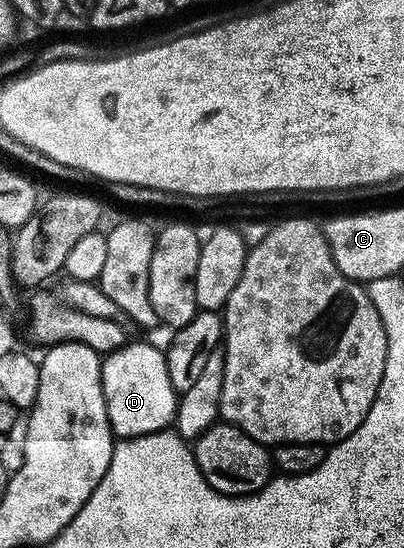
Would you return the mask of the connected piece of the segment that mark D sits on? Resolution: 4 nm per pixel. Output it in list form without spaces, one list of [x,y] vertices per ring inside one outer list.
[[[125,342],[123,347],[103,356],[100,365],[100,380],[104,383],[104,397],[108,400],[108,420],[113,436],[117,440],[133,439],[139,435],[149,435],[163,431],[176,418],[178,393],[170,381],[168,360],[165,352],[152,343]]]

